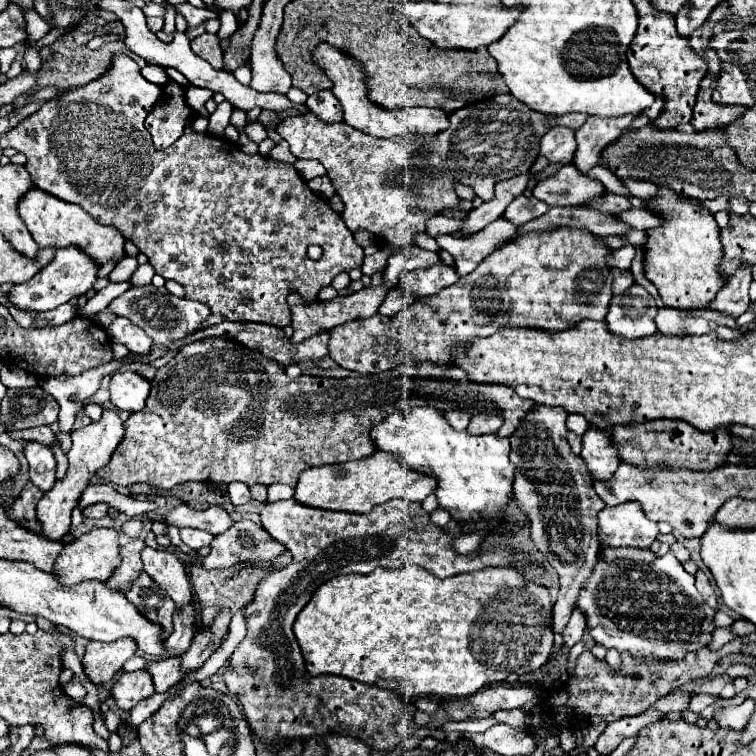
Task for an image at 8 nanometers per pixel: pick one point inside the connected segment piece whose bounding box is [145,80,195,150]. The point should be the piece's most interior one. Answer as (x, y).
(166, 123)

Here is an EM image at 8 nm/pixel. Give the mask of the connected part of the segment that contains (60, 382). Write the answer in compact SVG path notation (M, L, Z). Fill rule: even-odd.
M113 360L105 366L99 366L95 370L87 370L79 376L69 376L69 378L45 378L39 382L39 386L45 388L47 394L51 394L57 404L61 406L59 412L59 428L63 432L71 432L75 412L83 406L83 400L93 396L99 390L99 384L105 376L121 368L125 362L123 360Z

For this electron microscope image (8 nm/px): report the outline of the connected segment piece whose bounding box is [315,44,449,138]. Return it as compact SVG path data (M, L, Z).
M319 44L315 50L315 62L325 70L325 74L333 80L333 94L339 98L343 106L343 122L353 126L359 132L371 134L375 138L393 138L393 136L429 136L447 130L449 118L443 110L437 108L401 108L401 110L385 110L377 104L373 104L367 98L367 86L365 86L365 72L363 66L349 58L347 54L333 50L327 44Z

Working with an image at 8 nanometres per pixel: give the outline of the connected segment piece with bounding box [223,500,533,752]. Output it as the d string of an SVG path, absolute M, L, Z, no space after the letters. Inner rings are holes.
M285 500L285 502L267 502L263 506L263 510L259 512L261 516L261 526L275 538L279 540L281 544L287 546L287 550L293 554L293 562L283 568L283 570L277 570L277 572L271 572L267 574L257 592L255 592L255 598L253 602L245 608L245 624L247 624L247 634L243 638L243 642L237 646L237 650L229 656L227 660L227 668L225 668L225 684L229 688L229 692L233 696L237 696L239 704L243 706L243 712L245 712L245 720L249 722L253 734L257 734L257 738L261 740L279 740L279 738L301 738L301 740L309 740L309 738L315 738L315 736L323 736L327 732L331 732L331 726L341 726L345 730L349 730L351 734L345 734L345 736L355 736L359 740L363 740L373 752L389 752L393 748L397 748L405 738L407 738L407 728L409 728L409 722L411 722L411 714L407 712L405 708L405 700L399 698L399 694L391 692L391 690L383 690L383 688L377 688L377 686L369 686L369 684L363 684L363 682L355 682L355 680L349 680L349 678L343 678L343 676L303 676L303 678L295 678L295 662L303 662L303 656L301 656L301 650L299 650L299 644L297 644L297 638L293 634L293 622L297 618L297 614L303 610L303 606L309 602L309 598L313 596L313 592L327 580L331 580L333 576L339 576L339 574L369 574L373 572L375 568L401 568L403 564L417 564L421 568L425 568L429 574L437 576L437 578L447 578L447 576L455 576L455 574L461 574L461 572L475 572L475 570L481 570L481 568L487 568L487 566L509 566L509 562L533 562L533 558L529 554L521 554L521 552L515 552L515 550L509 550L509 548L489 548L481 554L473 554L473 556L459 556L453 552L451 548L451 538L439 528L435 526L431 520L429 520L429 514L421 508L419 502L407 502L407 500L391 500L391 502L383 502L383 504L377 504L369 514L349 514L349 512L329 512L329 510L319 510L319 508L309 508L309 506L303 506L299 502L293 502L293 500Z

